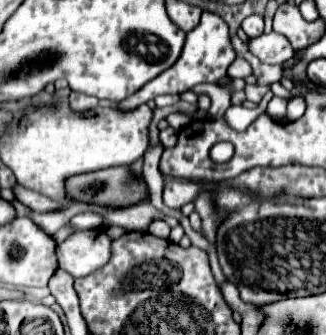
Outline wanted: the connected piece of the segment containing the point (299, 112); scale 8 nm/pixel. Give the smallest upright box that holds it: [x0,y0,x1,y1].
[287,96,305,120]

